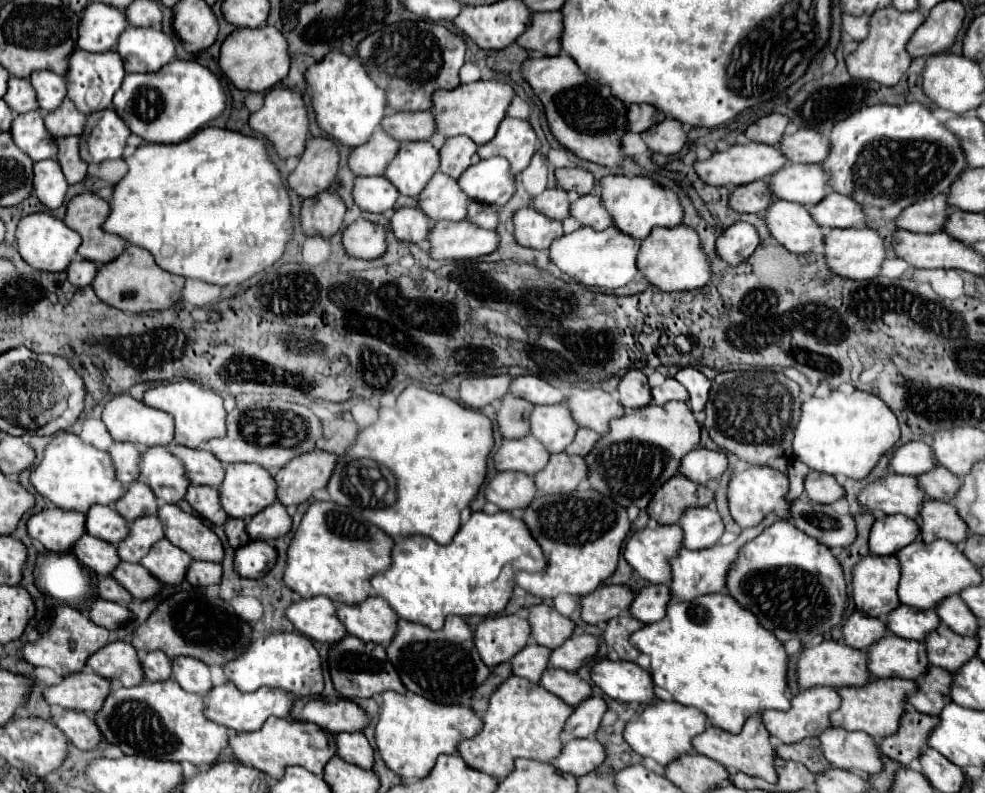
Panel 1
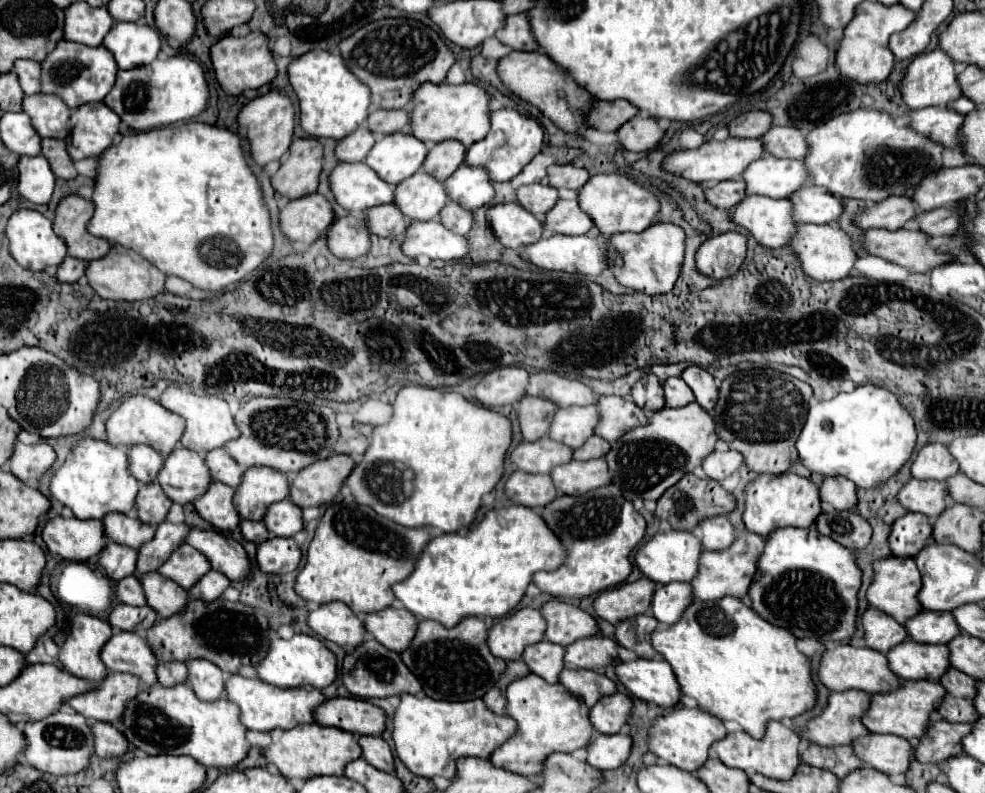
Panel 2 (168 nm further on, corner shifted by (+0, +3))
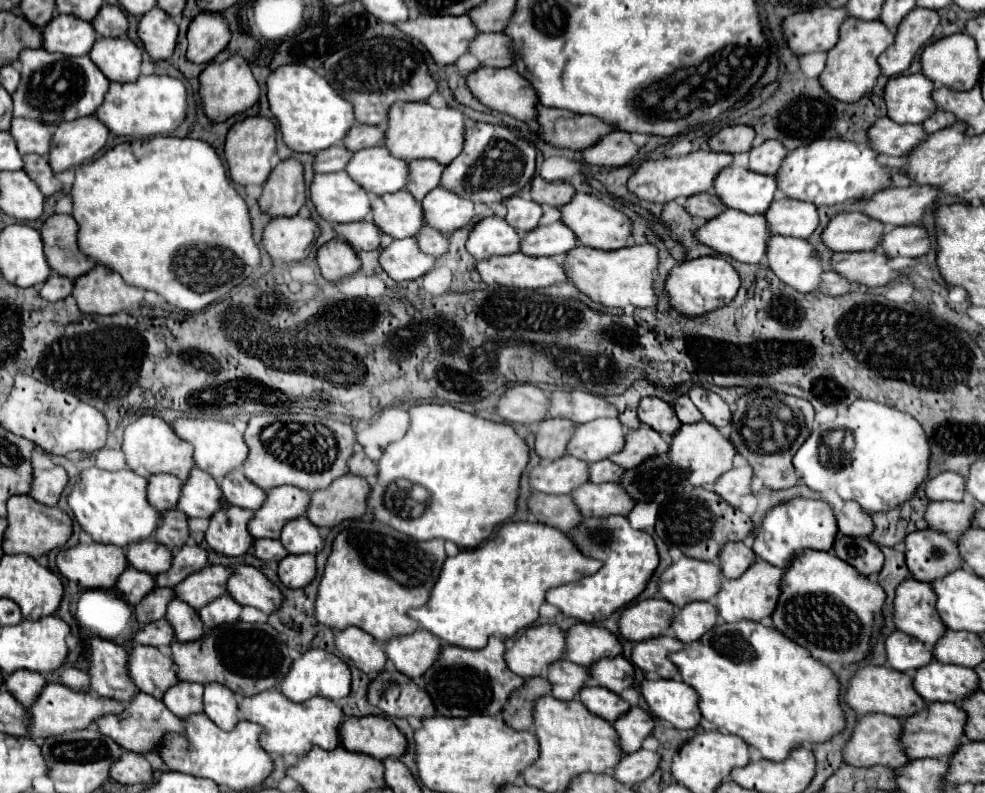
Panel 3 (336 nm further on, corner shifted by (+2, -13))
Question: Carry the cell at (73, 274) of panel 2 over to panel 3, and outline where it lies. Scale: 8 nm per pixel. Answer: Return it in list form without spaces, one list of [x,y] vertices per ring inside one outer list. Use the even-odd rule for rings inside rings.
[[[52,274],[44,286],[40,288],[40,296],[48,302],[58,302],[58,300],[64,300],[66,296],[72,294],[72,288],[74,288],[74,282],[60,276],[60,274]]]

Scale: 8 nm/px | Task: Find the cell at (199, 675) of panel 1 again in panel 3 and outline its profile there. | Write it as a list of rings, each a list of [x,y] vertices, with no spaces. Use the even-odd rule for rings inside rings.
[[[204,684],[204,714],[222,730],[232,730],[238,722],[234,692],[224,684]]]

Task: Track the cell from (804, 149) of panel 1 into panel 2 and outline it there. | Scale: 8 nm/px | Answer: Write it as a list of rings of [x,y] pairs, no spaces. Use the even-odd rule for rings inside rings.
[[[772,126],[762,136],[764,150],[776,158],[802,160],[806,156],[806,138],[794,126]]]

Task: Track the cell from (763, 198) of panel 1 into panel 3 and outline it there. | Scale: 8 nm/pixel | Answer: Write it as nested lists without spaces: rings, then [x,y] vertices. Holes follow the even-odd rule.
[[[704,192],[704,194],[690,196],[684,208],[686,208],[692,216],[698,216],[698,218],[702,218],[702,220],[712,220],[712,218],[716,218],[720,212],[726,210],[726,206],[722,204],[722,200],[720,200],[714,192]]]

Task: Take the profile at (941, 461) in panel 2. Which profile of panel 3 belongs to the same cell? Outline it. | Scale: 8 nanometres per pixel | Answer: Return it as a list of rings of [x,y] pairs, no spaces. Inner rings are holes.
[[[942,472],[930,480],[926,480],[926,496],[928,500],[952,500],[960,502],[964,496],[966,480],[956,472]]]

